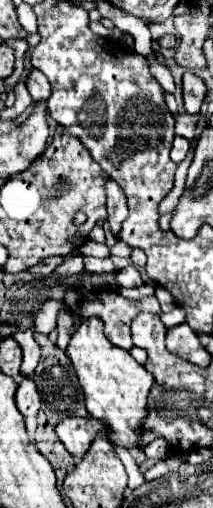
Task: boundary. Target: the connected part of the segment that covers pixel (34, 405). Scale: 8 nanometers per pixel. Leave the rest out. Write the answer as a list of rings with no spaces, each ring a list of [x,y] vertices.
[[[20,376],[18,382],[18,390],[16,390],[16,404],[18,410],[22,412],[22,416],[36,416],[40,410],[40,394],[36,390],[36,384],[32,378],[28,376]]]

